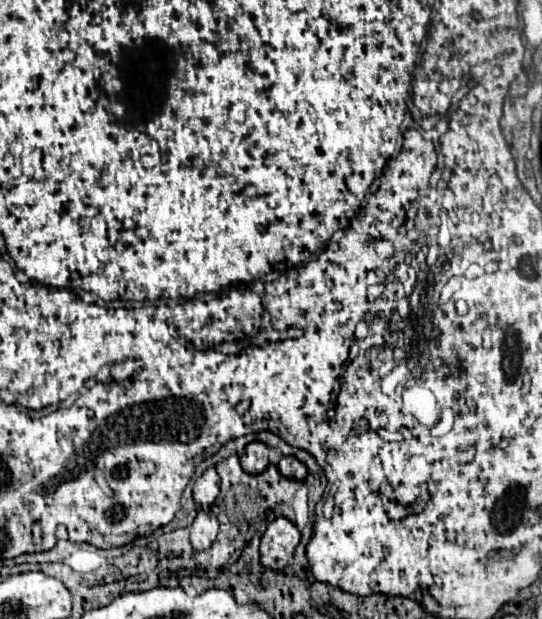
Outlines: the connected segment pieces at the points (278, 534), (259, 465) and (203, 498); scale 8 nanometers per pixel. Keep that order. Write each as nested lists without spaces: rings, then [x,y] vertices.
[[[286,517],[274,519],[260,541],[260,563],[266,569],[280,571],[294,555],[294,549],[300,541],[300,531]]]
[[[252,441],[246,445],[244,453],[240,455],[240,463],[242,463],[242,469],[250,475],[256,475],[256,473],[262,473],[268,465],[270,465],[270,459],[268,459],[268,453],[270,449],[260,443],[260,441]]]
[[[208,467],[202,473],[202,477],[196,479],[194,483],[194,501],[202,505],[202,509],[208,509],[218,497],[218,493],[220,493],[220,477],[214,467]]]

